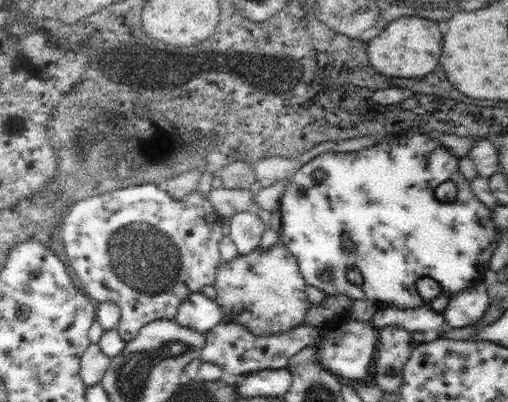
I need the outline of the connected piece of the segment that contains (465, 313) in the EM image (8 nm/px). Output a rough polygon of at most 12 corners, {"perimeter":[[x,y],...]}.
{"perimeter":[[484,280],[452,296],[442,313],[460,328],[482,320],[490,294]]}

